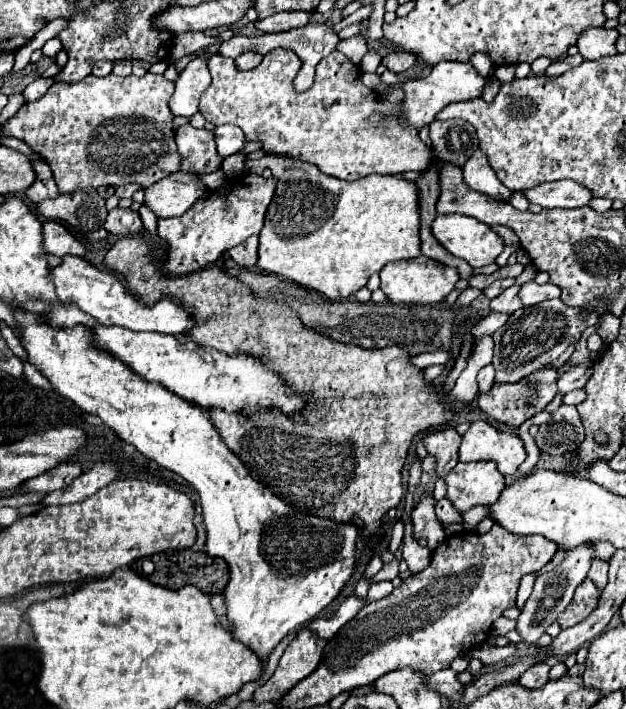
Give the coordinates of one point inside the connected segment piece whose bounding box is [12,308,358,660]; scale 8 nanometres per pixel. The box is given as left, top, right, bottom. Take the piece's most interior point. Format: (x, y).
(286, 566)

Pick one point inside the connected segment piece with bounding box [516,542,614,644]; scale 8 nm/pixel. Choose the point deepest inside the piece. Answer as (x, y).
(553, 590)

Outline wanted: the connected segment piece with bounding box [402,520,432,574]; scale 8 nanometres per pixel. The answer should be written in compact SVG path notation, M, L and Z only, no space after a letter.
M406 520L406 526L404 526L404 552L402 552L406 564L408 564L408 570L412 574L418 574L422 572L428 564L430 564L430 548L422 548L414 538L412 538L412 522Z

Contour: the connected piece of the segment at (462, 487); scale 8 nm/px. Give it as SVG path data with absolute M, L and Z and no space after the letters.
M458 462L446 476L446 498L458 508L458 512L464 512L474 506L490 506L498 500L500 492L504 488L504 476L498 472L496 462Z

